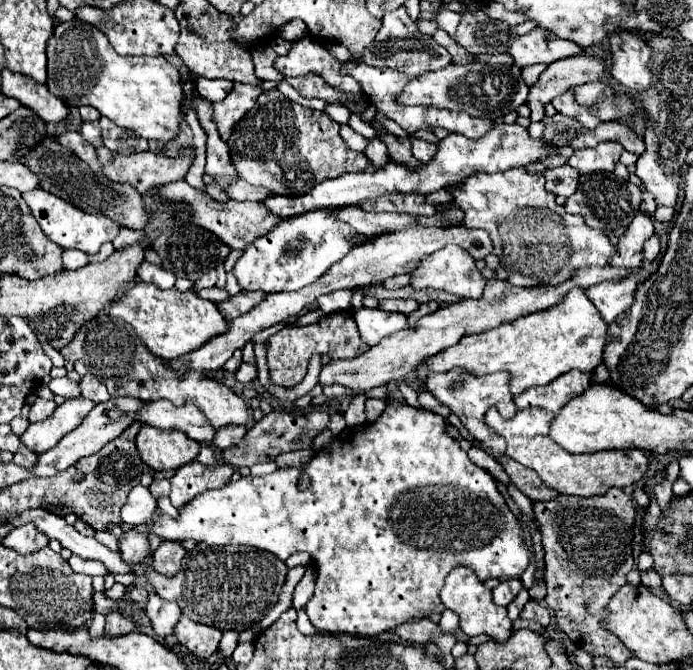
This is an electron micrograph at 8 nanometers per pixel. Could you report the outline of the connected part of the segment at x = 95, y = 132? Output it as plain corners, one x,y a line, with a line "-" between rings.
93,121
93,123
83,123
81,127
81,135
93,145
93,147
101,147
101,127
99,127
99,121

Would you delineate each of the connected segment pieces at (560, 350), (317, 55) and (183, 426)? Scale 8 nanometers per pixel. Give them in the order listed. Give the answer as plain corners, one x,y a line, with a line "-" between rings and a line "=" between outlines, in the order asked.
571,289
565,295
563,303
551,309
543,309
525,315
513,323
505,323
501,327
487,329
477,335
469,335
457,345
445,349
445,353
427,357
421,365
417,365
417,379
425,385
427,373
447,373
455,367
461,367
473,375
507,371
511,373
509,391
513,395
521,395
525,389
543,387
571,369
591,373
601,363
605,343
607,325
601,319
599,311
587,299
585,291
=
311,37
299,39
287,55
277,57
273,63
273,67
277,71
281,71
285,77
299,77
299,75
307,75
307,73
317,73
331,87
335,87
339,91
359,93
361,85
353,77
341,75
339,73
341,65
343,63
339,63
333,55
329,55
327,49
323,49
=
165,399
145,403
145,407
137,413
137,421
143,421
159,429
179,429
187,433
191,439
205,445
211,445
215,435
215,429
209,425
207,417
195,405
177,407

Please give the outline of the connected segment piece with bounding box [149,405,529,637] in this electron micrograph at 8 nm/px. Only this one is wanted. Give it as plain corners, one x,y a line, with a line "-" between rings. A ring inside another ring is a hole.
387,405
383,415
373,421
373,423
361,423
355,427
345,427
345,431
341,431
339,435
335,435
331,439
329,445
325,445
321,451
317,451
313,455
313,459
309,463
305,463
303,467
285,467
285,469
277,469
271,475
265,477
241,477
235,483
227,483
221,489
215,491
205,491
201,493
201,497
195,497
187,507
181,509
181,517
179,519
171,519
167,515
161,515
149,529
151,533
159,535
161,539
171,539
171,541
185,541
185,539
193,539
199,543
207,543
207,545
247,545
247,547
257,547
263,551
269,551
273,555
277,555
277,559
285,561
289,555
297,553
297,551
305,551
311,555
313,565
317,569
317,583
315,583
315,595
307,601
305,611
309,615
309,621
313,623
313,627
321,633
349,633
349,635
361,635
361,637
375,637
383,631
391,631
393,627
409,621
409,619
421,619
425,617
427,611
437,611
443,613
445,607
439,599
439,589
445,583
447,573
455,567
455,565
463,565
463,567
471,567
477,573
477,579
481,583
485,583
487,579
517,579
521,577
521,573
527,569
529,565
529,549
525,545
525,535
523,529
519,525
519,521
515,519
515,515
511,513
511,509
505,503
505,497
499,493
495,479
481,467
477,467
467,453
459,447
459,443
455,439
451,439
445,431
445,421
441,415
429,413
425,409
415,409
409,405
-
301,473
307,473
311,483
307,489
299,489
297,481
301,477

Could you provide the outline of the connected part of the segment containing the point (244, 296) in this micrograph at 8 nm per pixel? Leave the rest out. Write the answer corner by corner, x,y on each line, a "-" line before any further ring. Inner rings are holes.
261,291
259,293
239,293
237,297
231,297
225,303
217,303
219,311
225,315
227,321
231,321
247,312
261,301

